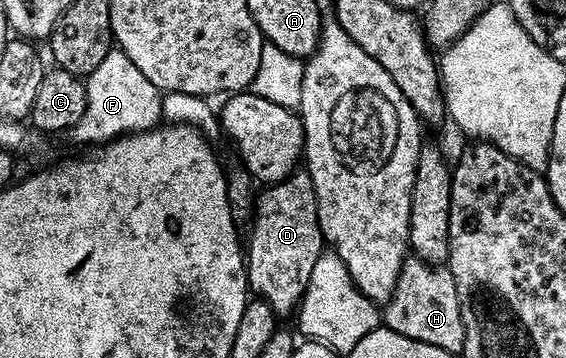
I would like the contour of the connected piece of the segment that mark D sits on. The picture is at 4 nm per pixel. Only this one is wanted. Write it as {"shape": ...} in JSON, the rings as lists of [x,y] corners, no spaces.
{"shape":[[[305,170],[293,172],[278,184],[268,185],[264,191],[262,196],[260,193],[256,197],[253,219],[248,229],[250,232],[249,244],[247,240],[247,284],[252,291],[253,288],[257,291],[254,293],[260,299],[269,303],[277,317],[285,318],[288,312],[296,313],[304,301],[305,291],[315,270],[315,262],[319,262],[323,251],[323,237],[317,217],[317,195],[313,189],[313,179]]]}

